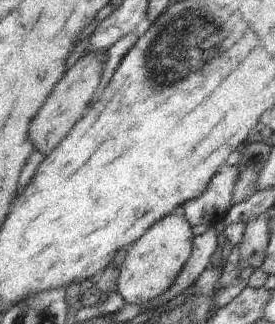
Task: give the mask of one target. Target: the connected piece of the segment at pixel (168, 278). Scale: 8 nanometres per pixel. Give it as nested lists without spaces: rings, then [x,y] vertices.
[[[169,214],[159,220],[150,230],[130,244],[117,280],[117,292],[128,304],[146,304],[168,292],[181,275],[182,268],[192,256],[192,225],[184,214]]]

